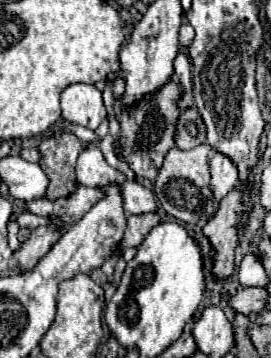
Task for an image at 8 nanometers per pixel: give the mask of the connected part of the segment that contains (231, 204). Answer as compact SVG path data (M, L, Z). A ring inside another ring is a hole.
M236 188L220 200L218 210L202 228L202 234L214 248L212 274L216 280L226 280L234 272L234 248L240 238L240 192Z

